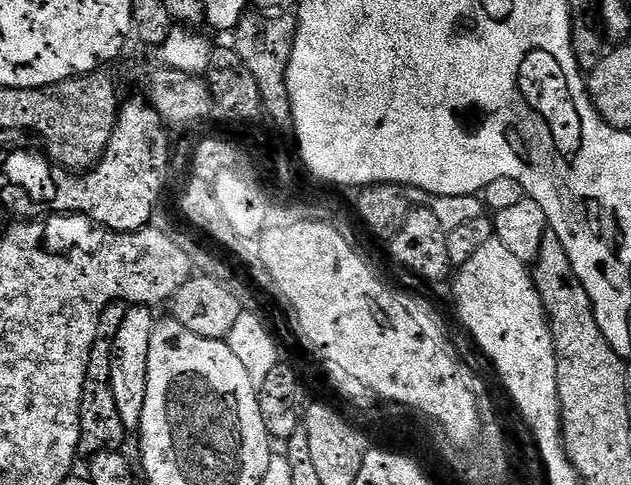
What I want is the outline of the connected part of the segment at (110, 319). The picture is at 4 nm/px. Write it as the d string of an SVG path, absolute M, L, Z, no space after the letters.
M112 303L108 307L104 307L104 311L100 315L98 337L95 339L90 352L90 362L84 379L84 391L80 399L78 452L86 459L94 457L100 452L121 450L123 448L122 440L128 437L124 423L120 423L120 411L116 411L116 395L112 395L112 383L110 382L110 343L114 340L126 311L127 306L125 304Z

